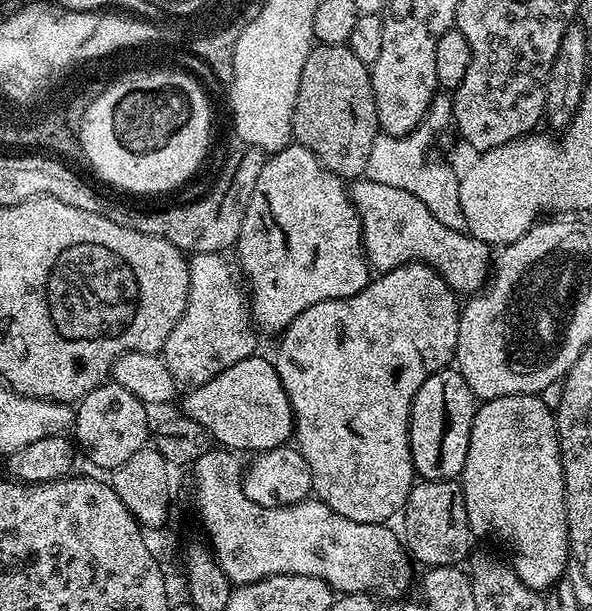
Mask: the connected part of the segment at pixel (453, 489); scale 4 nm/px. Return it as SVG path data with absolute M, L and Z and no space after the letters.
M420 479L413 483L402 518L402 542L407 554L415 562L424 563L425 568L455 567L469 558L474 536L466 517L464 488L456 479Z

